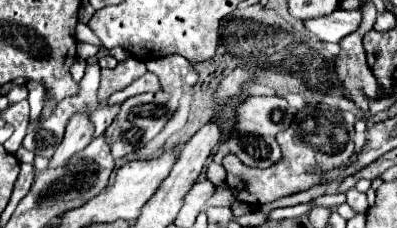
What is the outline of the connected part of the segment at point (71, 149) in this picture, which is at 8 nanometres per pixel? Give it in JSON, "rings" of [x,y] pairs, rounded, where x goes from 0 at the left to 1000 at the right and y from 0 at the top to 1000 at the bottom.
{"rings":[[[194,500],[174,526],[169,570],[164,570],[164,605],[149,632],[149,649],[139,658],[134,693],[123,702],[123,746],[134,746],[134,728],[164,728],[164,711],[194,675],[199,658],[209,658],[224,623],[234,614],[234,544],[224,535],[224,509],[214,500]]]}

